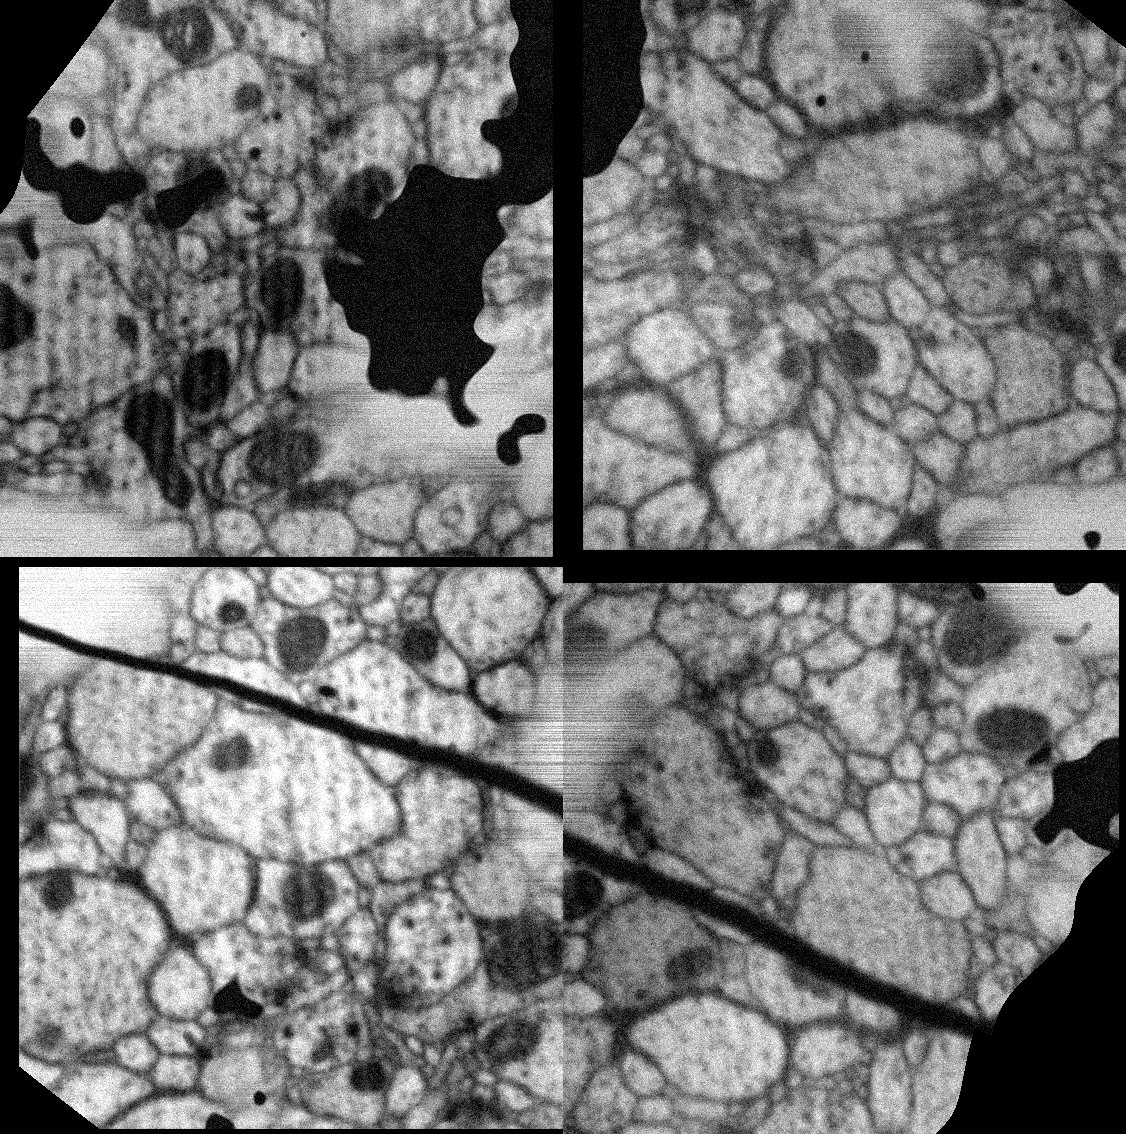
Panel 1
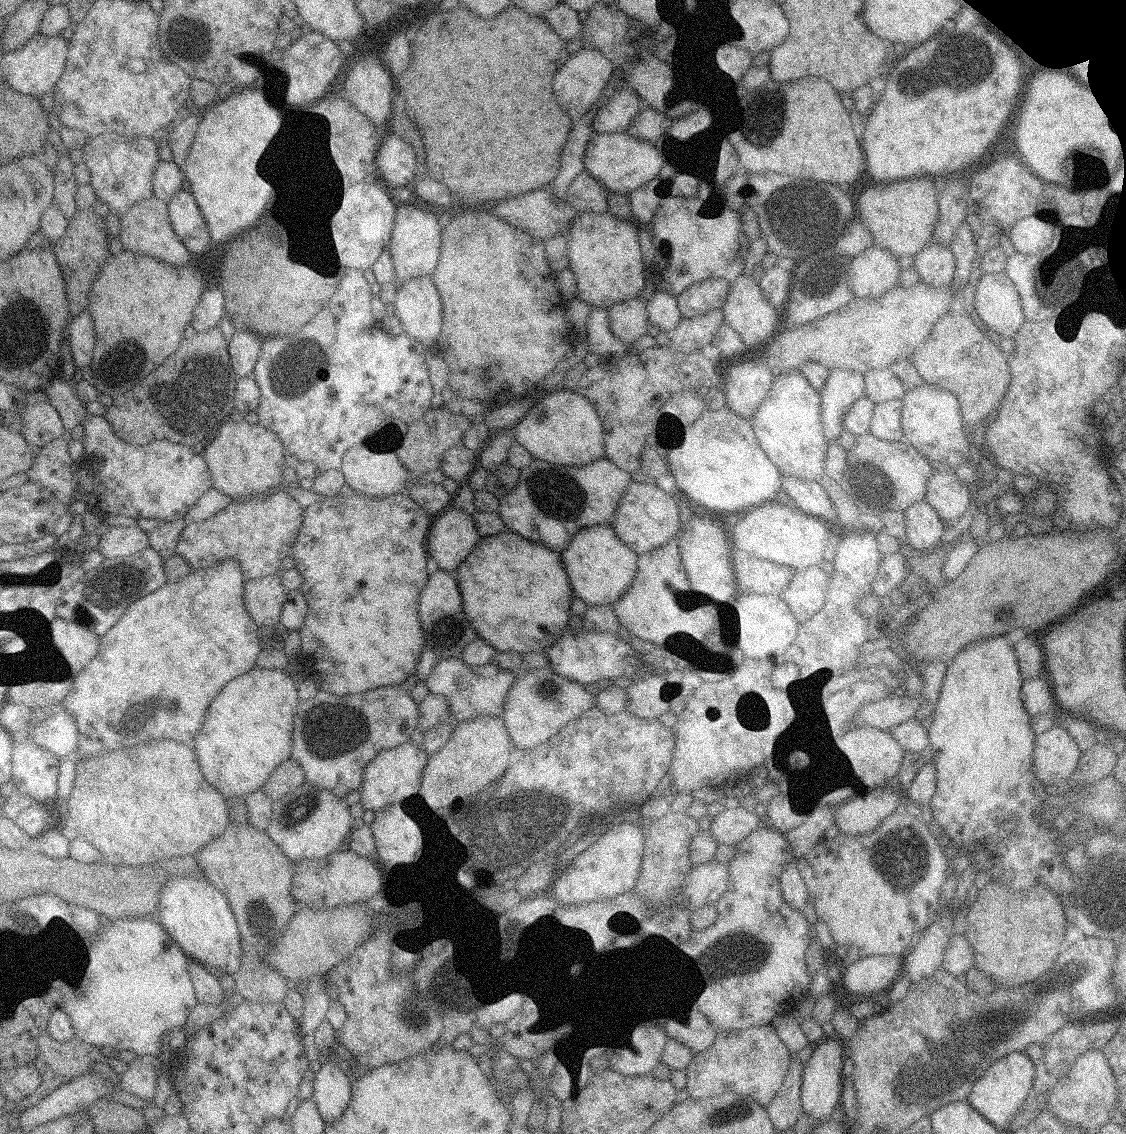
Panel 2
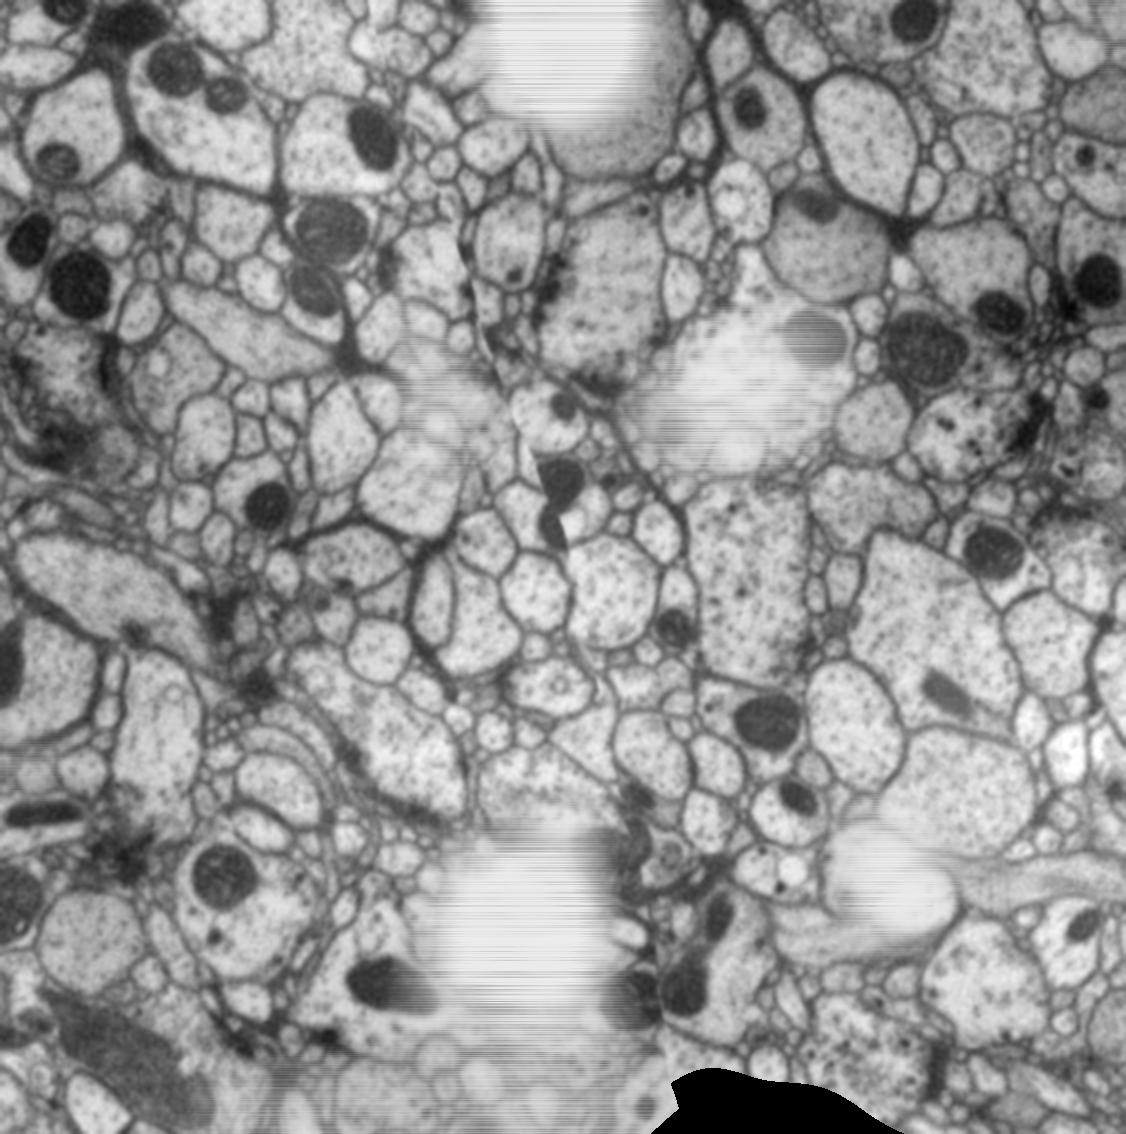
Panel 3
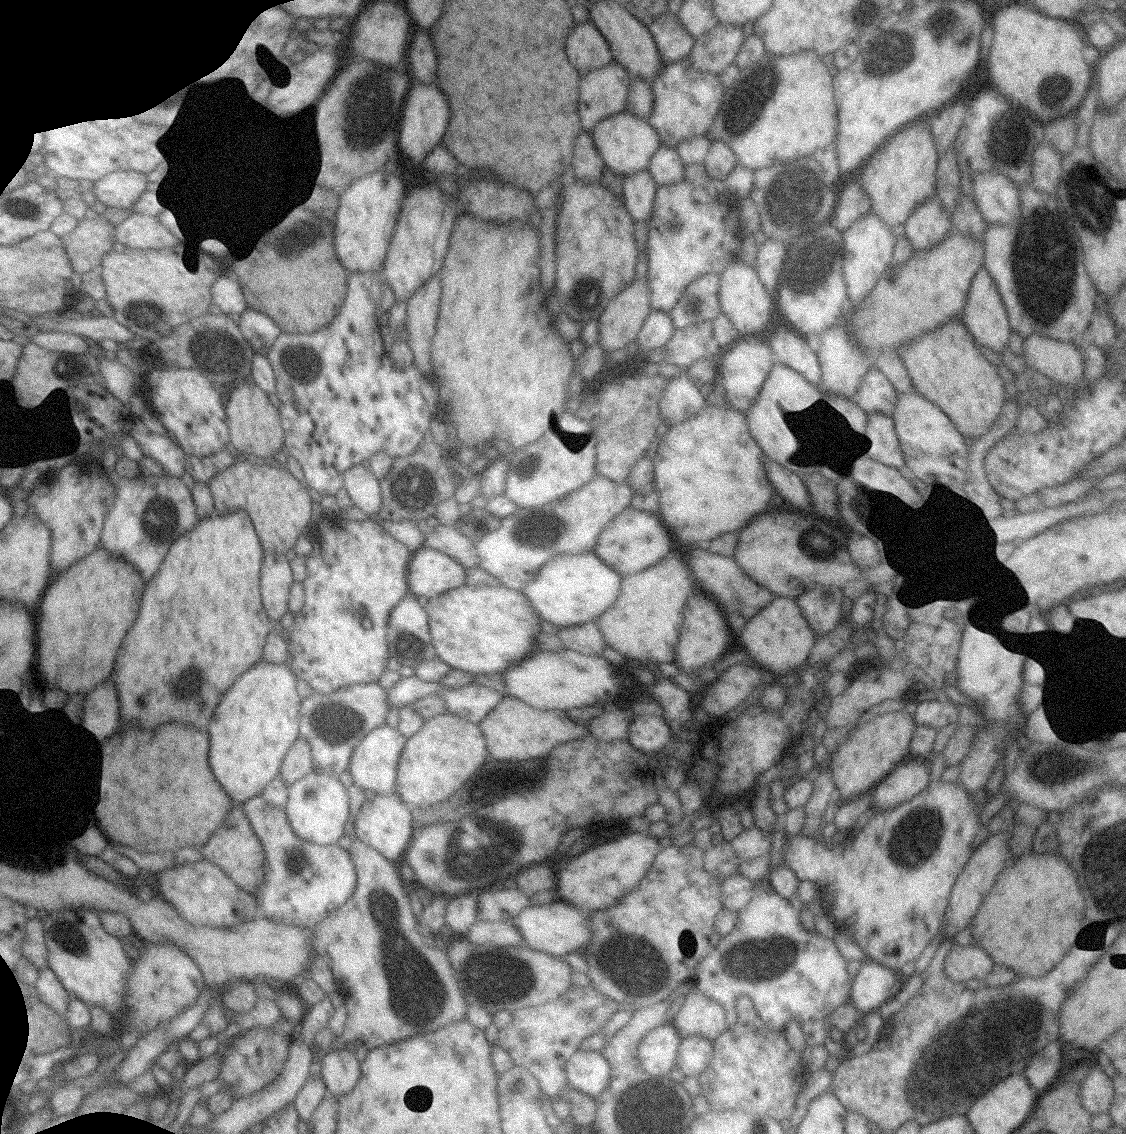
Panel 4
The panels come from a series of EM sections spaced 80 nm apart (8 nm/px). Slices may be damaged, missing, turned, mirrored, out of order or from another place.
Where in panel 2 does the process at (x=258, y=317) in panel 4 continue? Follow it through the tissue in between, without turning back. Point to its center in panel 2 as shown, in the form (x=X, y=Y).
(x=244, y=350)

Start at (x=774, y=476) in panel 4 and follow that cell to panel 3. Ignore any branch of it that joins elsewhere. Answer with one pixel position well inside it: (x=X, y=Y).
(x=334, y=508)

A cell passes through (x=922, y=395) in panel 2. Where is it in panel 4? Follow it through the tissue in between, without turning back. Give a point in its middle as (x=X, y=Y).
(x=932, y=448)

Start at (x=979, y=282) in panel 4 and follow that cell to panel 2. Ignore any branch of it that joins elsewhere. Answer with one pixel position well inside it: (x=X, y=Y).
(x=995, y=302)

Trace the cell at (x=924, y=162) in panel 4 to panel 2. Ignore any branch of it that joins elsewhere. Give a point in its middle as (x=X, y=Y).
(x=899, y=215)

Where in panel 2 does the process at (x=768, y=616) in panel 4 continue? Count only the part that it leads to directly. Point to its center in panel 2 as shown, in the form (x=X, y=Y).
(x=762, y=626)

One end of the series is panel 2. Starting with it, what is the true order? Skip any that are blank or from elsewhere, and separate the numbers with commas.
2, 3, 1, 4

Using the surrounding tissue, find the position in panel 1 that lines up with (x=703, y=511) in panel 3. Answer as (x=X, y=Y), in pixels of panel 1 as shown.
(x=495, y=742)

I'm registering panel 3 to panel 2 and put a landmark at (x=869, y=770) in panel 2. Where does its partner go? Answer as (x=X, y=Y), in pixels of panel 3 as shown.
(x=270, y=797)

